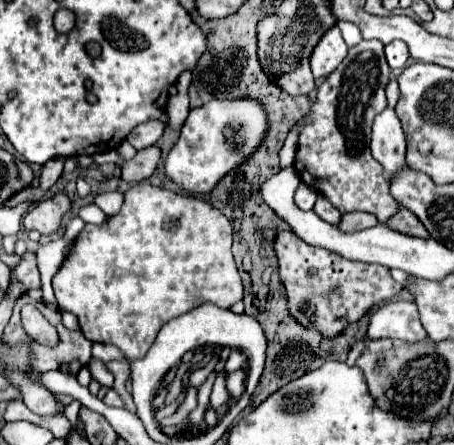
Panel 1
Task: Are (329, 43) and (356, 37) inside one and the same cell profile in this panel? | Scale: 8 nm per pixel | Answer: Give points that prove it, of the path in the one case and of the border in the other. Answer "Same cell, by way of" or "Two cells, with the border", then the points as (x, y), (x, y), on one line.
Two cells, with the border (336, 24), (339, 26), (342, 37), (346, 45), (348, 46), (348, 49)

